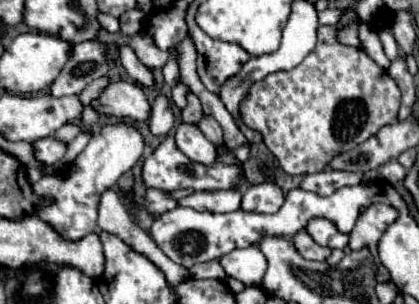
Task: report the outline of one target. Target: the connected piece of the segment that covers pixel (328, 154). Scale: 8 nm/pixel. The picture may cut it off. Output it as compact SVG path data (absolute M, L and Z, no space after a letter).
M321 26L317 46L299 66L293 70L273 72L251 86L249 96L241 104L241 116L249 128L263 134L265 146L275 154L281 168L289 176L299 176L305 172L325 170L335 156L353 150L369 136L377 134L381 126L391 124L397 118L399 100L401 92L395 80L381 66L377 66L361 48L339 44L335 40L335 26Z

